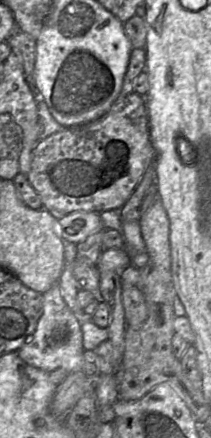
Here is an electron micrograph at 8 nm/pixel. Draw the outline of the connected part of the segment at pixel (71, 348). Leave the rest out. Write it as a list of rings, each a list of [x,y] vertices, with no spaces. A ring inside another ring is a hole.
[[[59,283],[54,284],[43,296],[43,312],[35,332],[18,351],[18,356],[28,365],[42,371],[63,369],[68,374],[83,370],[83,339],[81,323],[65,303]]]

